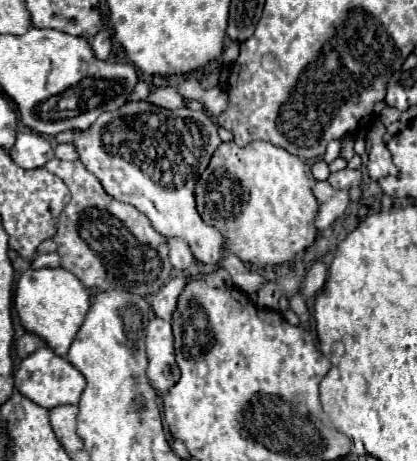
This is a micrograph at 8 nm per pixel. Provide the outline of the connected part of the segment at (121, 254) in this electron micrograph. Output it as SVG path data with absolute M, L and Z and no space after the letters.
M54 158L46 168L60 176L72 194L70 204L60 214L58 232L54 236L62 268L72 272L86 288L98 292L126 290L138 296L158 292L160 286L168 282L172 266L168 260L166 238L152 228L150 220L132 204L108 196L96 176L90 174L80 160L64 162Z

